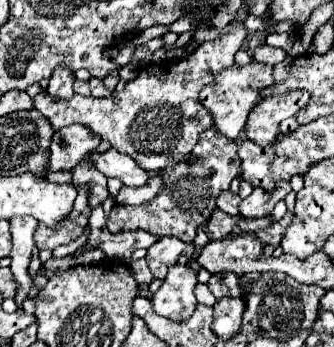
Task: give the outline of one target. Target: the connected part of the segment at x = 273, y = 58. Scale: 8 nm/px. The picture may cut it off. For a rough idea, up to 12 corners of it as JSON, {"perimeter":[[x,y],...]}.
{"perimeter":[[264,44],[254,50],[254,60],[276,66],[286,60],[286,50]]}

